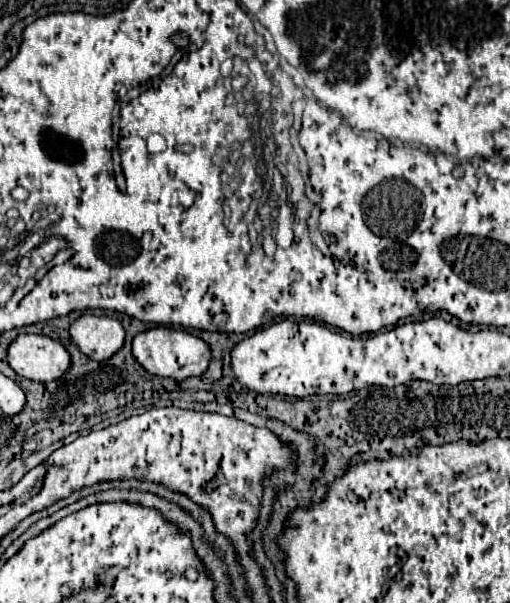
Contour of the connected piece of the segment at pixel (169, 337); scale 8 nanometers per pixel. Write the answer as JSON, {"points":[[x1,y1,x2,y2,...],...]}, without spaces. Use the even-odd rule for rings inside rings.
{"points":[[157,326,157,328,151,328,151,330,145,330,145,332,137,334,133,338,131,352,133,352,135,360,149,374,163,376,163,378,173,378,177,382,181,382,189,376,201,376,207,370,209,360,211,360,209,346,201,338,197,338,197,336,193,336,185,330,171,330,167,326]]}

